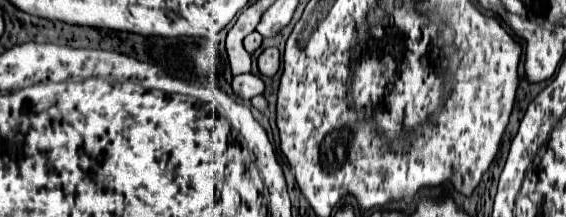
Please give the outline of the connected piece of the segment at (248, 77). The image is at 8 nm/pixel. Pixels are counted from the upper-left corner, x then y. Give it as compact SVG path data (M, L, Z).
M239 74L233 78L233 92L243 98L243 100L251 100L253 96L259 96L265 92L265 84L257 74Z

